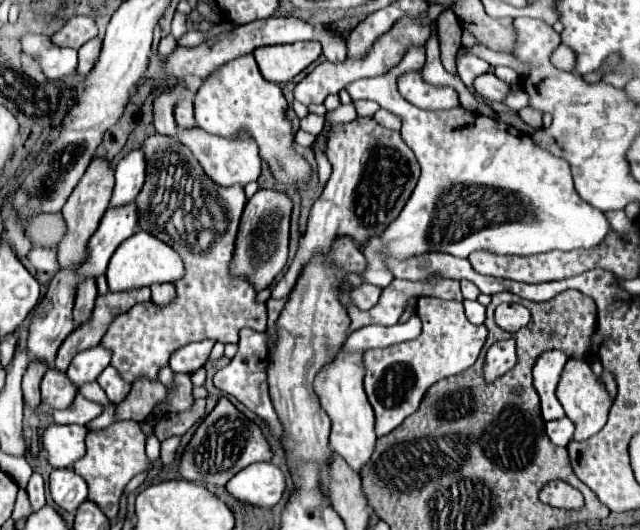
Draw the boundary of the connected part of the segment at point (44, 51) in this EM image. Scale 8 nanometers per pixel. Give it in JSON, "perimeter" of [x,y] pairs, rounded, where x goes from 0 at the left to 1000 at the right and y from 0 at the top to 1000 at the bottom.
{"perimeter":[[[39,62],[33,70],[33,96],[55,108],[61,115],[61,126],[67,130],[70,145],[77,145],[77,149],[95,149],[102,142],[117,138],[120,96],[83,85],[73,66]]]}

